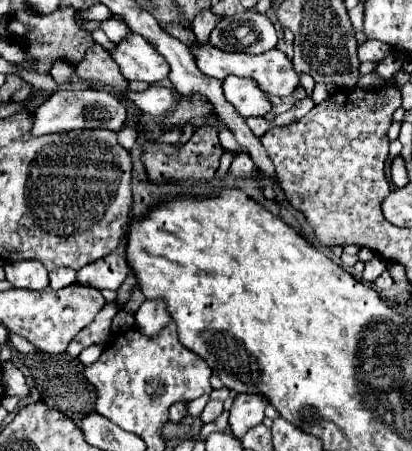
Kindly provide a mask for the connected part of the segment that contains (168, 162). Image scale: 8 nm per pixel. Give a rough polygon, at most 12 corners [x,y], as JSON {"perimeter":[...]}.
{"perimeter":[[212,126],[182,144],[144,138],[150,180],[210,180],[222,146]]}

